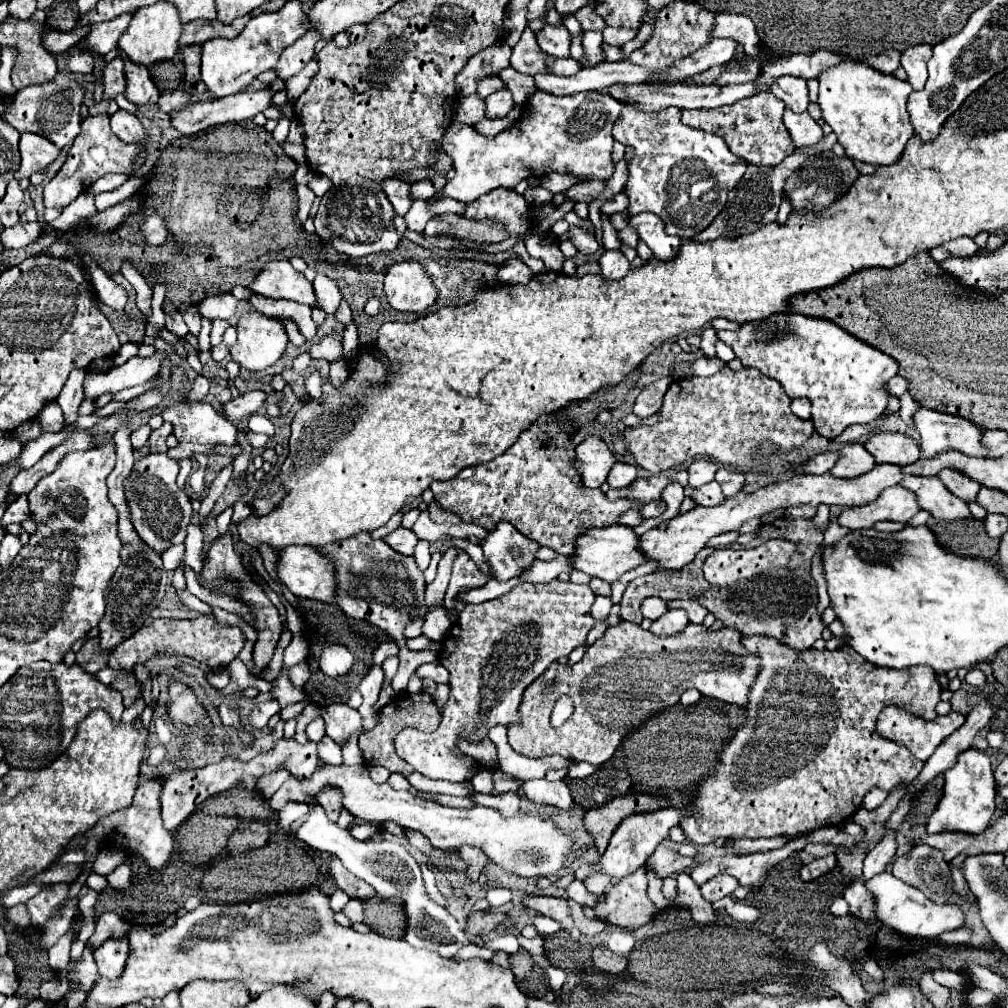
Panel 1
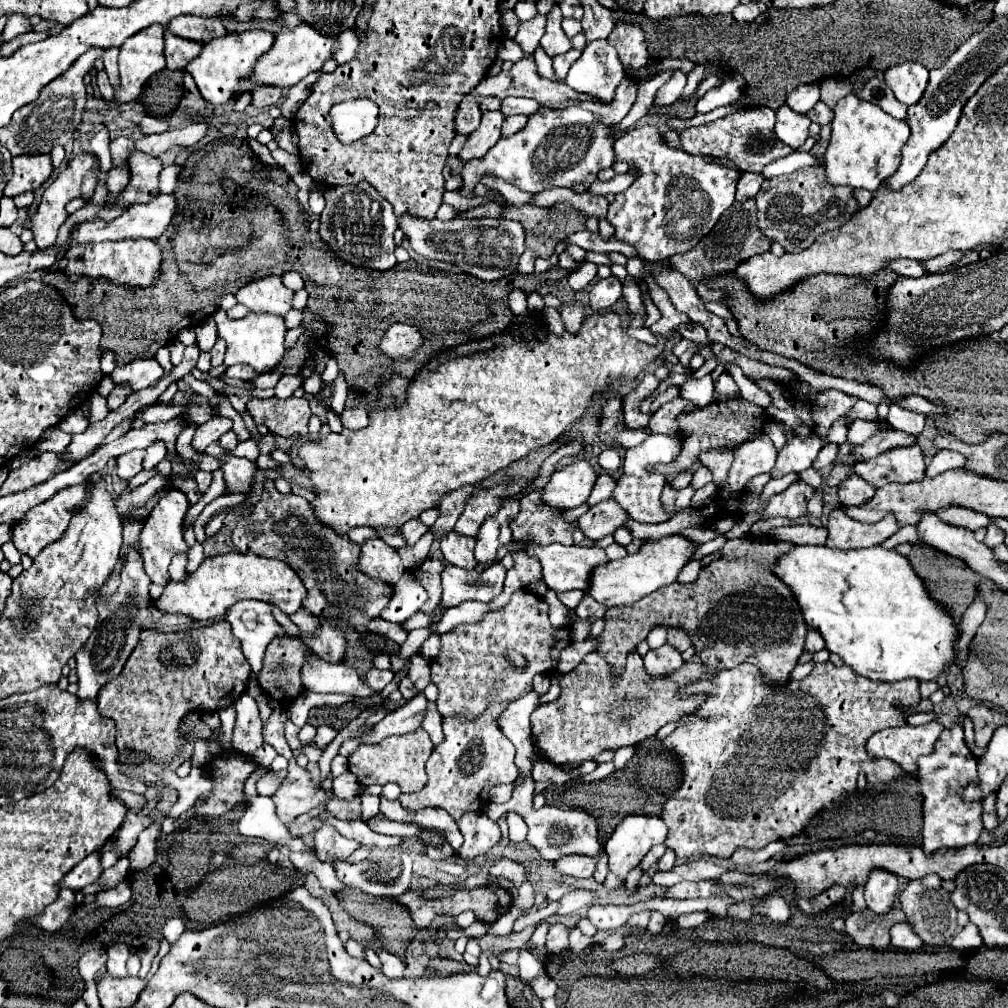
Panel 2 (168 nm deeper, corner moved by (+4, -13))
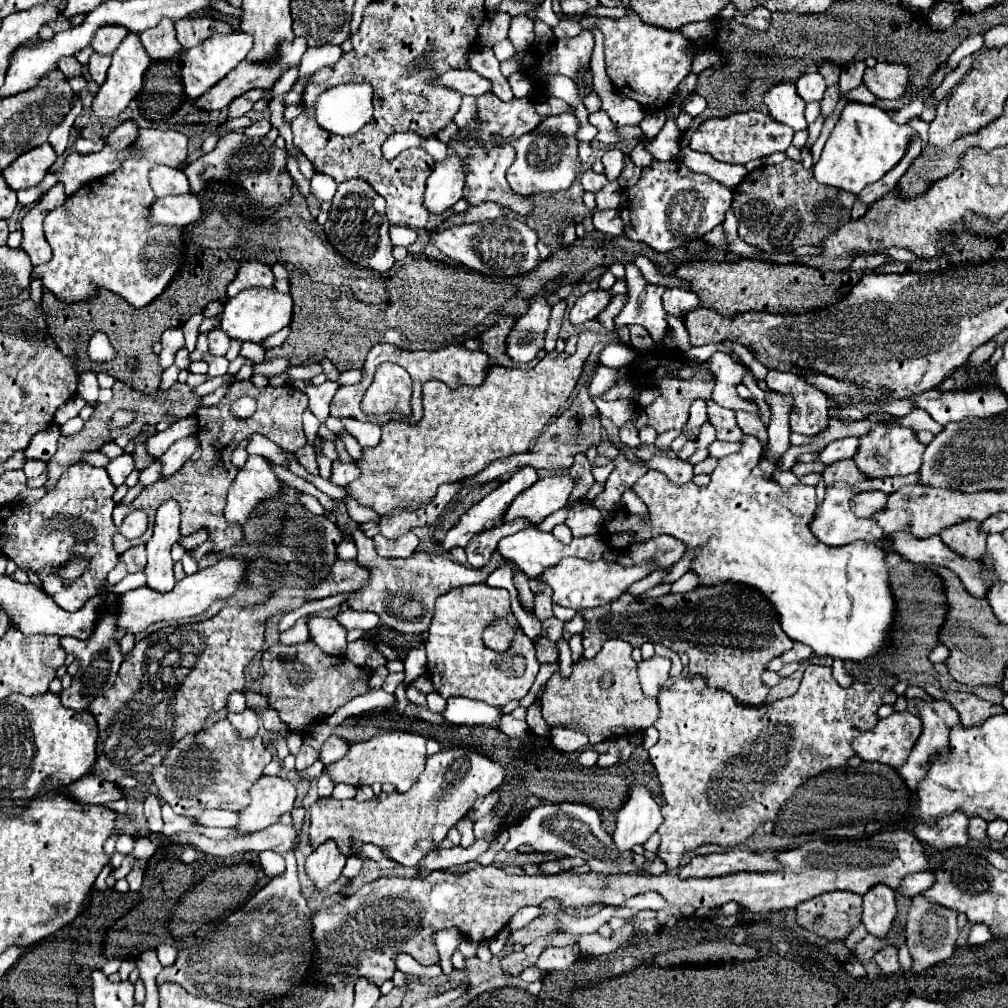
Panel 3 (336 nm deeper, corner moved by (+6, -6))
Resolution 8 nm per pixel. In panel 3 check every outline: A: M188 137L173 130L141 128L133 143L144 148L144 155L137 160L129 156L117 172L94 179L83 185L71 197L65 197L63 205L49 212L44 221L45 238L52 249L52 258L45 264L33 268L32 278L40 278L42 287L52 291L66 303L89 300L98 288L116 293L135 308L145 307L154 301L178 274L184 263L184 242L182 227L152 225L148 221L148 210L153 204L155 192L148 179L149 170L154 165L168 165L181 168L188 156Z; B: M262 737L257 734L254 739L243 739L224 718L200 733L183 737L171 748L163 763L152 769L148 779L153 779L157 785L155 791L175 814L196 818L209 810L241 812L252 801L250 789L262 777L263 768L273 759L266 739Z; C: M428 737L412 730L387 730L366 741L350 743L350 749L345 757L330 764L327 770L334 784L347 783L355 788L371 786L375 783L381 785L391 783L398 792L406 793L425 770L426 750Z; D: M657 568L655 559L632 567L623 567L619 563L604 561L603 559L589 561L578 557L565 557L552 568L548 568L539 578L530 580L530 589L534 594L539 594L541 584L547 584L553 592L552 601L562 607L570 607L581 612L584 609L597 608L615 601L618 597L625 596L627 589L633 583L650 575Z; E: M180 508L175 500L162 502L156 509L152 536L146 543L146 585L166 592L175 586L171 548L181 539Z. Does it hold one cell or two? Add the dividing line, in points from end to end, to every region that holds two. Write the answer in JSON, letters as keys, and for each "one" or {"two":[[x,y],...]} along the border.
{"A":"one","B":"one","C":"one","D":"one","E":"one"}

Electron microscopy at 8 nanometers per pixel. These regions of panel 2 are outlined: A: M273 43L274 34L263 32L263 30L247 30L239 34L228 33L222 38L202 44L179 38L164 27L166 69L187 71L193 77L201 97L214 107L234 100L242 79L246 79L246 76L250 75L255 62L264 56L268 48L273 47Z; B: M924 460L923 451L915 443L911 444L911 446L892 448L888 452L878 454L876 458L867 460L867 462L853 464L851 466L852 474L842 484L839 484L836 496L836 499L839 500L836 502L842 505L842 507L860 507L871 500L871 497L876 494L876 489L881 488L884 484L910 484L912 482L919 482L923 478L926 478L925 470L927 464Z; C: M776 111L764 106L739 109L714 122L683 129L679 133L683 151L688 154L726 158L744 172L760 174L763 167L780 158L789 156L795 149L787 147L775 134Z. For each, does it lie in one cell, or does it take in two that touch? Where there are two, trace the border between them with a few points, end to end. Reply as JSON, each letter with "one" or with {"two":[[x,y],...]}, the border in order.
{"A":{"two":[[203,44],[197,55],[184,66],[184,70]]},"B":{"two":[[852,473],[862,477],[876,488]]},"C":"one"}

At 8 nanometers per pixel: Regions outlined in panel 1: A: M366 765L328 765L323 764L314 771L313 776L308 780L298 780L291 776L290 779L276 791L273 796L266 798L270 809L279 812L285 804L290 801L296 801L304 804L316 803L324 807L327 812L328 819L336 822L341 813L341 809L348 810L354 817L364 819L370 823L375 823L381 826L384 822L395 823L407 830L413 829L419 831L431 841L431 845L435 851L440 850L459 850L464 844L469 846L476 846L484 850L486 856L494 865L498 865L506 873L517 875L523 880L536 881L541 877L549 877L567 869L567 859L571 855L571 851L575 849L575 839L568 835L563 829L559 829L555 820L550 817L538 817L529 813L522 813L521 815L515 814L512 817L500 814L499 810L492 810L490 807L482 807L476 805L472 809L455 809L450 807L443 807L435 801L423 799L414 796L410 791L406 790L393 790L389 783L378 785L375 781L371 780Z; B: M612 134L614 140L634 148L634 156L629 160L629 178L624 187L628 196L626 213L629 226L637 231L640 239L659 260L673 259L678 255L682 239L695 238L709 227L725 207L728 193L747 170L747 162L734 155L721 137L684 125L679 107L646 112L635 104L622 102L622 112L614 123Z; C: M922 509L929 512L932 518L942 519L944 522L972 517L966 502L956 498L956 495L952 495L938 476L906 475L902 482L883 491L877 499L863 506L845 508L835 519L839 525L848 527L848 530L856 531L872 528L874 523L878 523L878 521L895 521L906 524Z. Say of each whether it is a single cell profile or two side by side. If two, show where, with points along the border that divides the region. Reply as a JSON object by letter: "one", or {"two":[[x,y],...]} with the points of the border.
{"A":{"two":[[313,801],[325,785],[333,785],[340,791],[344,807]]},"B":{"two":[[628,216],[646,211],[651,212],[662,221],[668,233],[674,234],[681,239]]},"C":{"two":[[898,485],[904,486],[915,496],[921,509]]}}

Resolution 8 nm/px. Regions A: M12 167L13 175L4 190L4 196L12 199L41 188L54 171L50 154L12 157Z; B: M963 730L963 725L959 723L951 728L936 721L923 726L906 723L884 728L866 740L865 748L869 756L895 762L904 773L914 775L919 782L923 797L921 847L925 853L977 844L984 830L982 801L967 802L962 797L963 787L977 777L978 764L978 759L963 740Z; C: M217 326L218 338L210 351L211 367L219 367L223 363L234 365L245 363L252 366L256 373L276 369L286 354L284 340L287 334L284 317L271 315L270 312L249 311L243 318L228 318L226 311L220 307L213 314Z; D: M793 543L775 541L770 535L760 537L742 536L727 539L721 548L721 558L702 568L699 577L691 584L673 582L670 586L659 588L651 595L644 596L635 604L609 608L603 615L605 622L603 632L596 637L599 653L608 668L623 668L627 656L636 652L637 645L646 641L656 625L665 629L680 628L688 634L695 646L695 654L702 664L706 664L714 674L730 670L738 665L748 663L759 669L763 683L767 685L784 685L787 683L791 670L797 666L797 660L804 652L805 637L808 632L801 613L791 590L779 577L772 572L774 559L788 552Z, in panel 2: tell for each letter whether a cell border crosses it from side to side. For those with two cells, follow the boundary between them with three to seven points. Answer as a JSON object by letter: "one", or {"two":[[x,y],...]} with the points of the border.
{"A":"one","B":{"two":[[945,727],[936,739],[932,750],[917,759],[916,767],[912,773]]},"C":{"two":[[218,337],[225,343],[224,362]]},"D":"one"}

